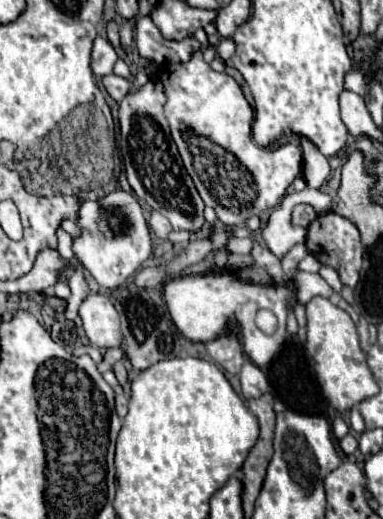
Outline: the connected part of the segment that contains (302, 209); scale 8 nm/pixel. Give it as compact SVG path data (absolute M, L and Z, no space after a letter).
M299 204L293 208L293 224L307 226L313 218L317 218L317 212L309 204Z

